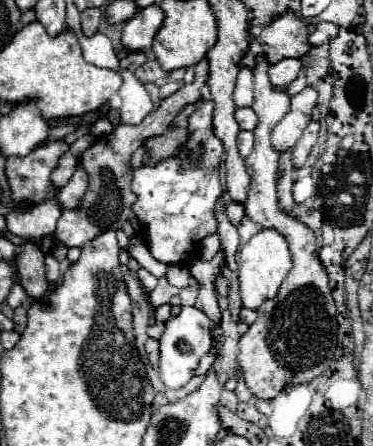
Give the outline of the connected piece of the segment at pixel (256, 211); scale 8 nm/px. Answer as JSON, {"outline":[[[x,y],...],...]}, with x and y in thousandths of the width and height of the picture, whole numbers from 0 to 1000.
{"outline":[[[689,132],[678,155],[684,168],[684,231],[673,244],[689,253],[694,276],[684,285],[684,330],[678,343],[657,357],[662,383],[673,392],[673,419],[662,433],[657,482],[694,500],[700,509],[743,513],[775,540],[775,563],[786,581],[786,603],[764,621],[748,657],[732,670],[716,670],[694,693],[689,720],[668,742],[641,760],[635,823],[651,832],[651,850],[673,881],[700,895],[732,895],[764,863],[823,859],[882,827],[903,778],[903,715],[898,715],[898,675],[877,639],[871,594],[850,576],[845,522],[807,500],[796,487],[753,473],[743,446],[743,370],[748,339],[727,325],[727,294],[775,249],[775,213],[732,204],[732,191],[716,173],[716,137]]]}

